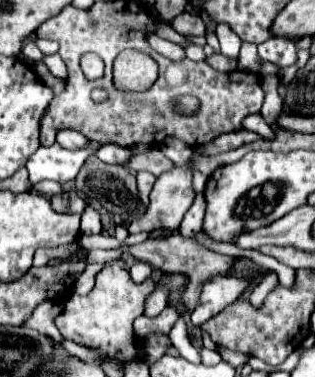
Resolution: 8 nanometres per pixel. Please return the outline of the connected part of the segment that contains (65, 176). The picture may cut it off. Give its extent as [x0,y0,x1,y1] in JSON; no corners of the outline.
[25,141,102,185]

